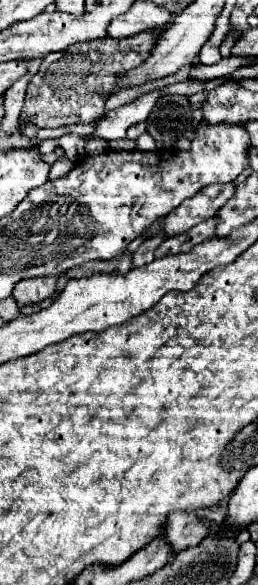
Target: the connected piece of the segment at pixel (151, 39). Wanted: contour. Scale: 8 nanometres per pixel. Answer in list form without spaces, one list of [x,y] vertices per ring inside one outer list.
[[[144,31],[140,35],[126,37],[126,39],[102,37],[102,39],[94,39],[94,41],[76,43],[76,45],[68,47],[62,53],[50,53],[50,55],[46,55],[42,59],[40,71],[32,77],[32,81],[28,85],[24,109],[20,113],[20,123],[32,123],[36,127],[60,127],[60,125],[90,123],[90,121],[100,119],[100,115],[104,111],[104,103],[108,99],[108,93],[110,93],[110,89],[114,89],[118,85],[120,73],[124,73],[124,71],[128,71],[132,67],[142,65],[144,59],[154,49],[156,39],[158,39],[156,31]]]

